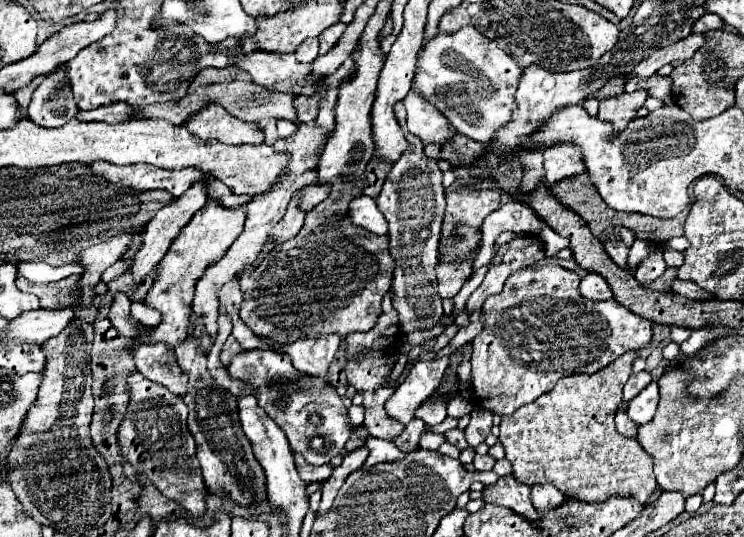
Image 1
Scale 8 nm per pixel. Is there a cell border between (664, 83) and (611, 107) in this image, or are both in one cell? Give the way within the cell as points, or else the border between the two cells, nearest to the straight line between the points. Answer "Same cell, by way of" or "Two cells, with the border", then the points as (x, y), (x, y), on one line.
Two cells, with the border (625, 91), (627, 93), (634, 93), (636, 90), (646, 89), (647, 93), (649, 94), (649, 97)

